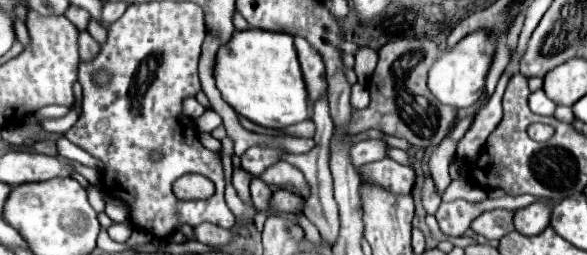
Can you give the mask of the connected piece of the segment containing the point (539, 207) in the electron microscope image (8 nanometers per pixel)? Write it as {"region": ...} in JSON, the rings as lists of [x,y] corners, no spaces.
{"region":[[[536,201],[520,211],[516,211],[516,231],[524,235],[538,235],[550,225],[552,207],[544,201]]]}

